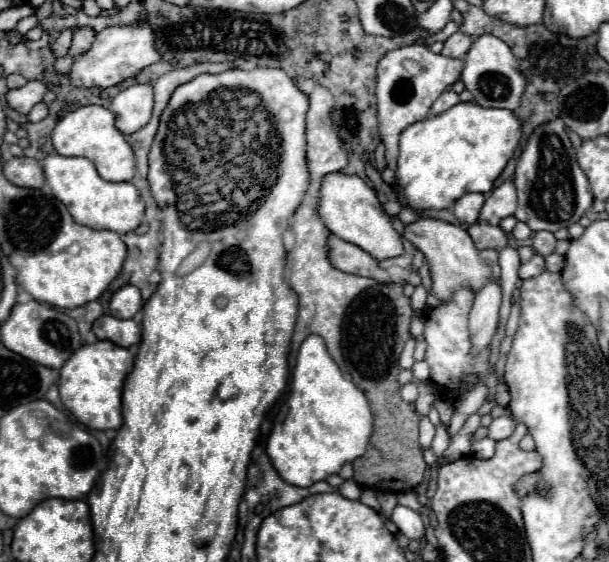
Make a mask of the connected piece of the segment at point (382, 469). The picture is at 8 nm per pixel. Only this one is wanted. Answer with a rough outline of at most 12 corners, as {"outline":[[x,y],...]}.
{"outline":[[403,285],[359,293],[343,355],[373,413],[353,481],[411,491],[423,481],[419,419],[399,395],[409,339]]}

